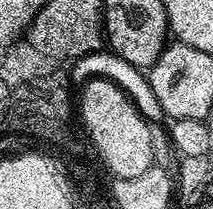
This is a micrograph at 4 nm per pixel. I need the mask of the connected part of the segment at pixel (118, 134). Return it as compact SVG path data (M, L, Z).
M92 78L83 85L87 89L85 115L87 124L92 124L95 138L101 142L106 165L111 175L121 178L137 178L156 163L155 140L151 137L152 125L139 112L130 96L112 80Z

